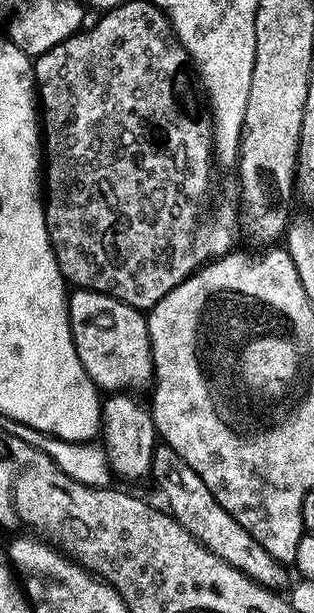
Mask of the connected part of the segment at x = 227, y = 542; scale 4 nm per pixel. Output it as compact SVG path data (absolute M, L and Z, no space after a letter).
M157 443L153 453L152 476L164 491L170 514L200 544L228 565L246 574L252 581L273 590L283 589L283 584L288 580L289 569L274 559L244 527L222 509L198 472L168 444Z

